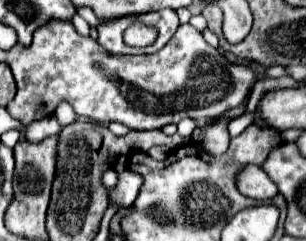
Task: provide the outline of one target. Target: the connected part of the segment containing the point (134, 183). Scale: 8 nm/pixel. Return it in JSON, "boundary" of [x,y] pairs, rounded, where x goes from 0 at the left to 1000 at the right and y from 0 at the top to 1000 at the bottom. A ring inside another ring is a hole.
{"boundary":[[[412,705],[412,722],[386,722],[386,763],[359,788],[359,830],[392,838],[399,863],[425,855],[444,830],[464,780],[464,755],[471,755],[464,722],[444,722],[425,705]]]}

